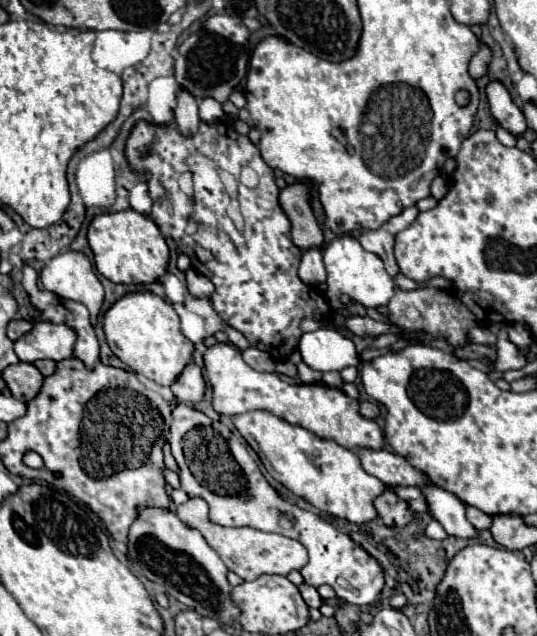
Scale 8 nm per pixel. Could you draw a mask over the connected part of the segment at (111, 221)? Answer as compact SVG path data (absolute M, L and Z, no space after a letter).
M134 209L96 215L88 225L88 245L94 253L98 273L114 283L152 283L166 273L168 245L158 225Z

